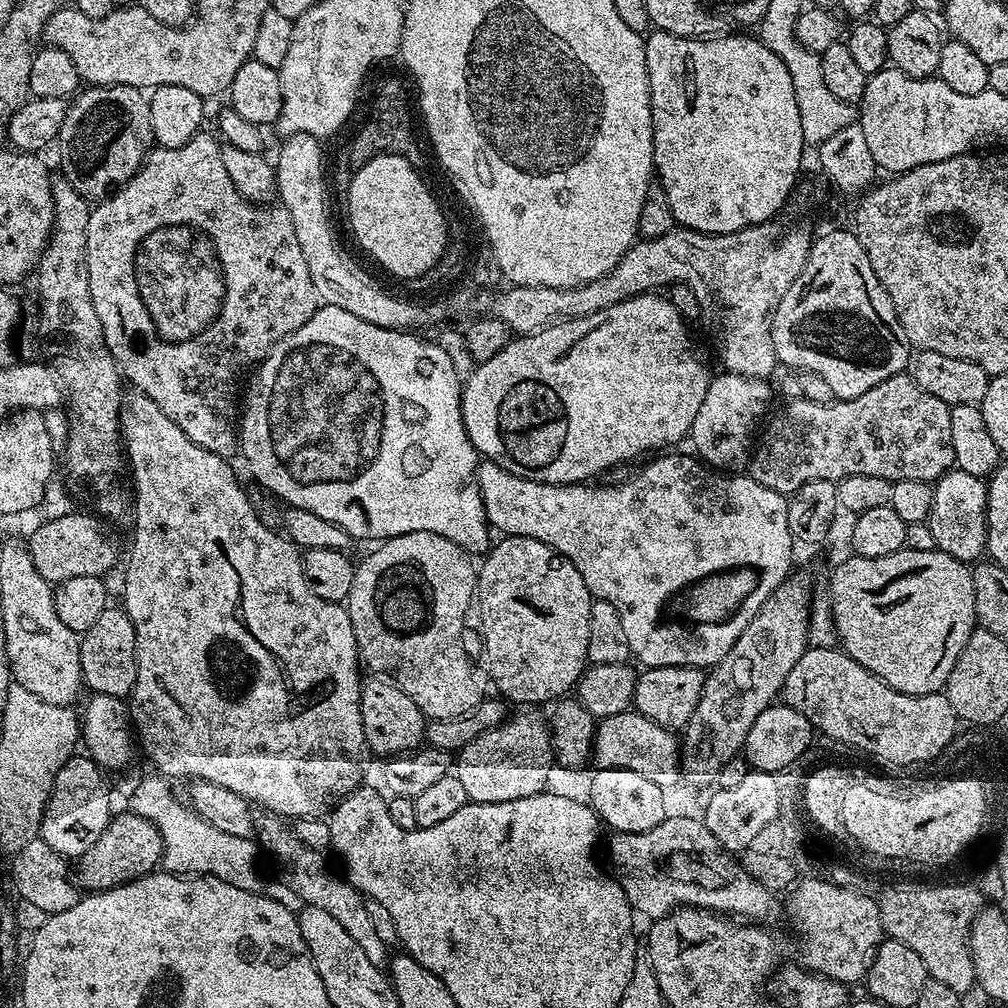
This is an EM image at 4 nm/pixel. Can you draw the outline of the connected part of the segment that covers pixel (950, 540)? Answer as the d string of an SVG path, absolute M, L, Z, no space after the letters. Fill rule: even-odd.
M953 466L932 484L932 509L926 522L934 533L939 551L965 562L979 561L988 546L987 483L981 477L966 474L966 470Z

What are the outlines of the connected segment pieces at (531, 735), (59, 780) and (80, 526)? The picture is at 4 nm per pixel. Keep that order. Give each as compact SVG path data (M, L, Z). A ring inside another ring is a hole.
M520 710L509 715L498 726L488 728L486 734L478 734L474 742L460 749L454 756L454 773L462 782L469 801L473 804L489 804L490 802L514 802L518 798L530 798L534 794L545 791L549 787L548 775L554 769L552 755L552 733L547 719L539 716L536 710Z
M87 754L72 755L66 766L58 770L40 823L39 839L44 840L50 850L65 858L79 858L102 838L102 830L106 830L114 815L112 796L104 776L102 769Z
M79 510L70 511L64 517L45 519L44 524L38 526L36 532L27 537L26 543L38 574L42 574L42 578L46 578L48 583L53 586L70 578L107 577L107 572L115 566L116 559L120 556L115 542L90 517Z

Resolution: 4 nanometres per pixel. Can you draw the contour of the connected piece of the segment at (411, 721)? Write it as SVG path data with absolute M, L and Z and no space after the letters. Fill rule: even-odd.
M384 678L365 679L360 689L360 709L362 710L362 730L366 734L368 752L381 758L400 757L414 753L425 743L426 718L414 706L406 693Z

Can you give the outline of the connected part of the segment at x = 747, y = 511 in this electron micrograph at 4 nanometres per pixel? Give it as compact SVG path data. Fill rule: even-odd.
M660 454L652 460L640 473L632 474L628 480L618 485L610 486L597 486L598 488L591 488L591 483L585 482L583 484L543 484L542 482L534 482L533 480L527 480L521 476L515 476L510 474L506 470L502 470L502 466L493 464L491 462L484 462L476 469L476 485L480 487L480 494L482 496L482 502L484 503L484 509L488 515L489 525L493 529L496 528L500 531L500 534L504 536L529 536L534 538L538 542L546 542L555 552L560 552L573 566L578 570L578 574L582 574L582 582L586 582L586 586L592 591L593 597L598 600L605 600L610 602L610 606L614 606L614 610L618 610L618 618L622 618L622 632L626 634L626 642L628 643L628 651L633 657L636 656L641 660L641 665L644 668L665 668L666 666L674 666L675 668L699 668L701 670L711 670L715 668L718 662L722 662L722 658L726 658L726 654L730 654L730 646L734 646L734 642L738 642L738 634L742 634L742 630L746 630L746 626L750 622L750 618L754 618L754 614L758 614L758 610L763 604L767 602L772 596L772 591L780 585L780 583L789 576L793 571L794 565L792 565L792 548L794 549L794 541L790 534L790 526L786 522L786 510L788 509L788 502L785 493L775 492L770 490L766 486L762 486L758 481L752 479L747 474L732 474L727 478L729 480L723 480L723 475L717 474L712 470L704 470L708 472L700 472L701 465L698 463L695 455L689 454L689 456L664 456L668 454Z

